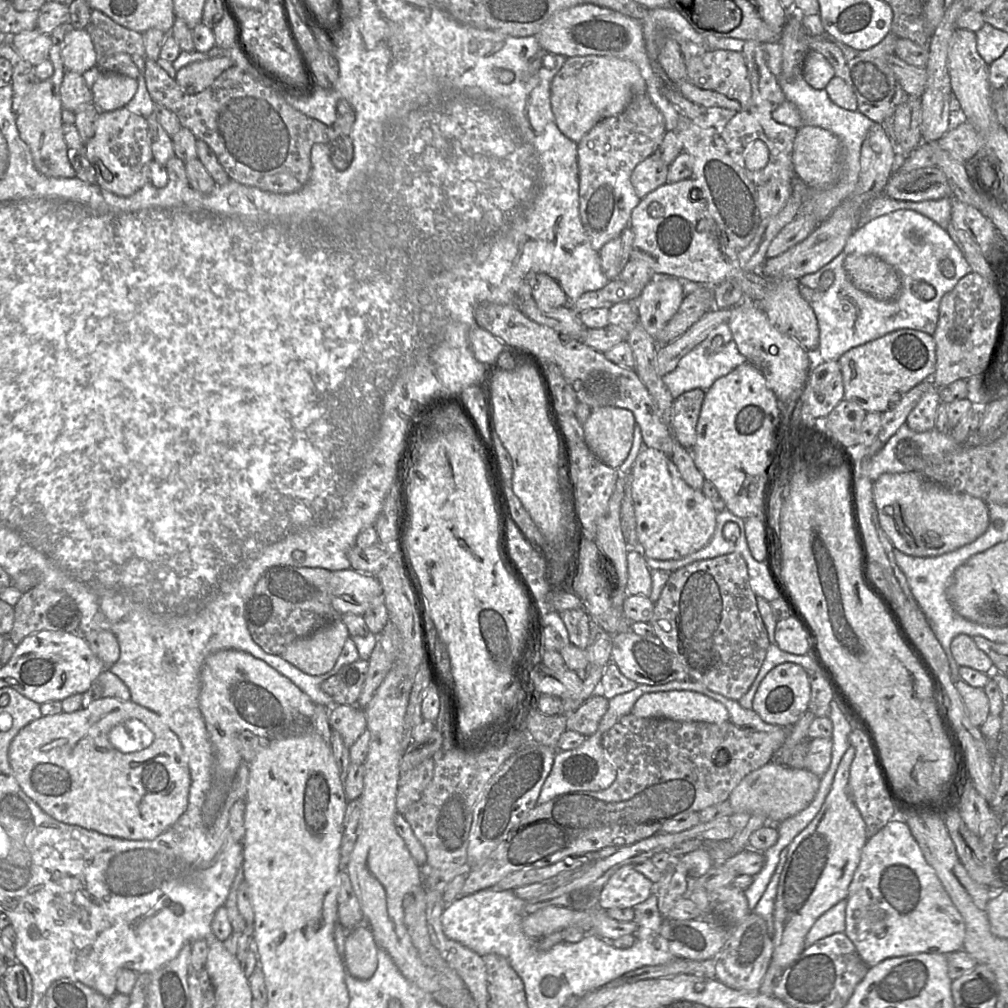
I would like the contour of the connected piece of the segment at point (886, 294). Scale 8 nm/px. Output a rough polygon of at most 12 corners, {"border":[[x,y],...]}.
{"border":[[850,254],[852,284],[878,300],[901,287],[897,271],[874,255]]}

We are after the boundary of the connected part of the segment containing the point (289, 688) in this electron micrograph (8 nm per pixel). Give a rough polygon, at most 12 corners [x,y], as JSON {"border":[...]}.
{"border":[[252,655],[201,669],[199,709],[214,754],[211,826],[241,763],[238,735],[312,731],[315,704]]}

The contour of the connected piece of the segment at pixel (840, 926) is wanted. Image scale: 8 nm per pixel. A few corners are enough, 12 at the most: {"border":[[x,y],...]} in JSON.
{"border":[[846,899],[813,924],[805,947],[846,927]]}

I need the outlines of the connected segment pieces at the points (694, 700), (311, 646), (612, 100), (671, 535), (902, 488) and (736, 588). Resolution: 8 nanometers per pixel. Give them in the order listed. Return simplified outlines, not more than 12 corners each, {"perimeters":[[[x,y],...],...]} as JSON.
{"perimeters":[[[698,692],[643,694],[631,713],[721,724],[726,707]],[[338,619],[280,656],[305,674],[334,667],[348,637]],[[569,57],[551,83],[562,133],[579,143],[647,84],[636,64]],[[644,446],[630,473],[647,557],[710,541],[717,511],[670,457]],[[915,471],[882,474],[883,532],[910,556],[951,552],[990,524],[987,503]],[[740,554],[670,574],[649,623],[738,701],[770,645]]]}

